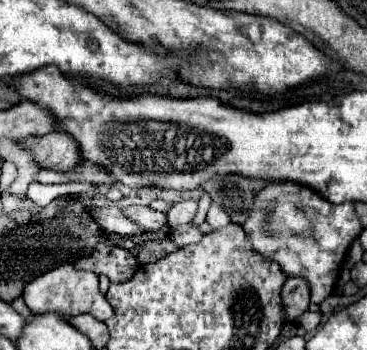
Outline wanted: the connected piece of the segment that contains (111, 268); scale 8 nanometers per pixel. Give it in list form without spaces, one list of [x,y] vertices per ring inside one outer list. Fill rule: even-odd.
[[[99,245],[89,257],[81,257],[75,267],[93,271],[95,275],[107,275],[111,283],[125,283],[139,269],[137,257],[131,251],[109,245]]]

